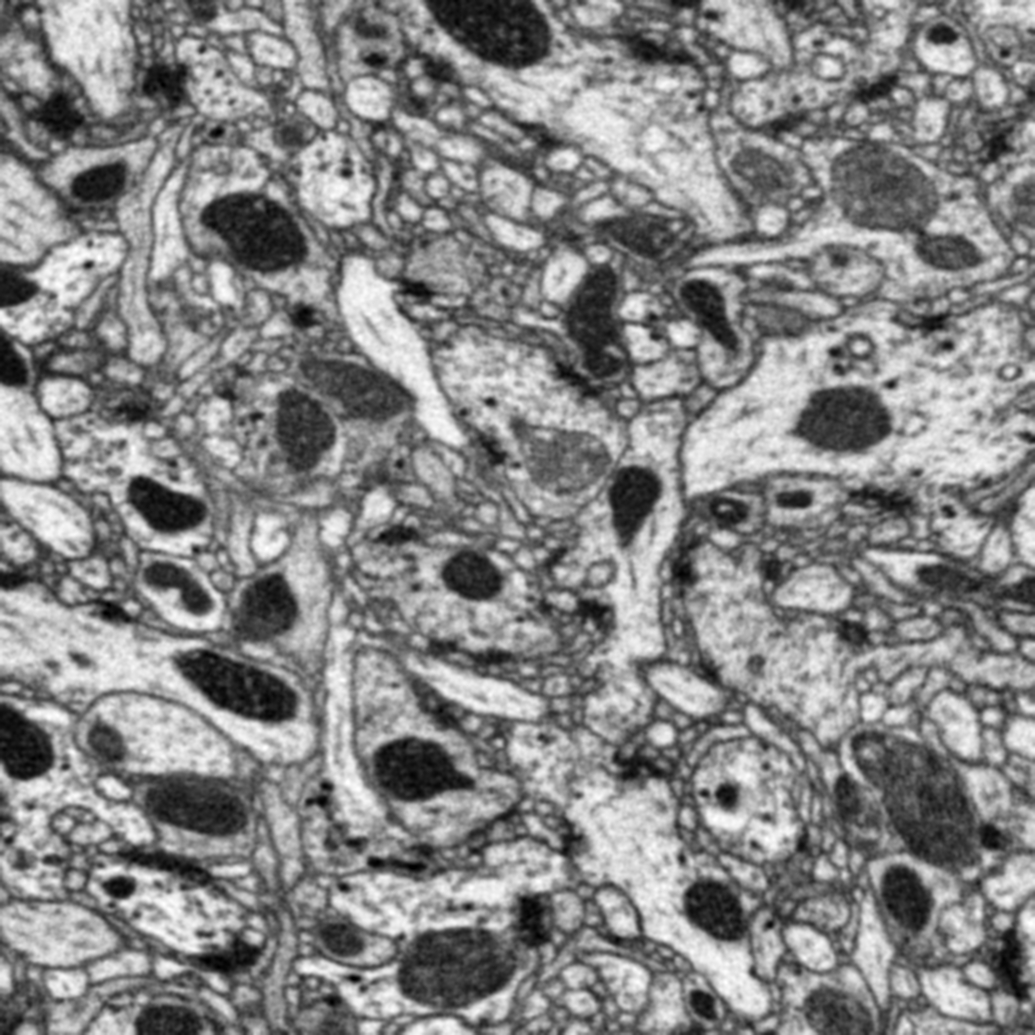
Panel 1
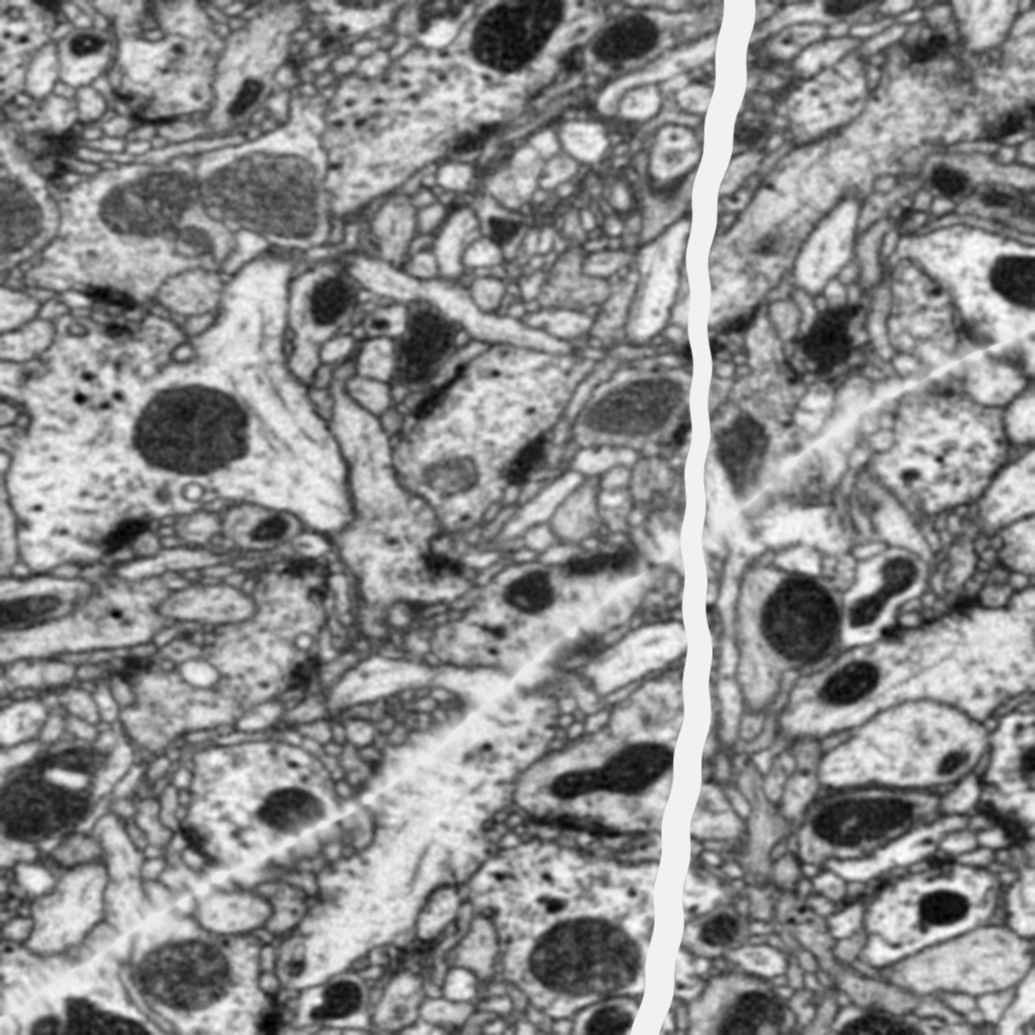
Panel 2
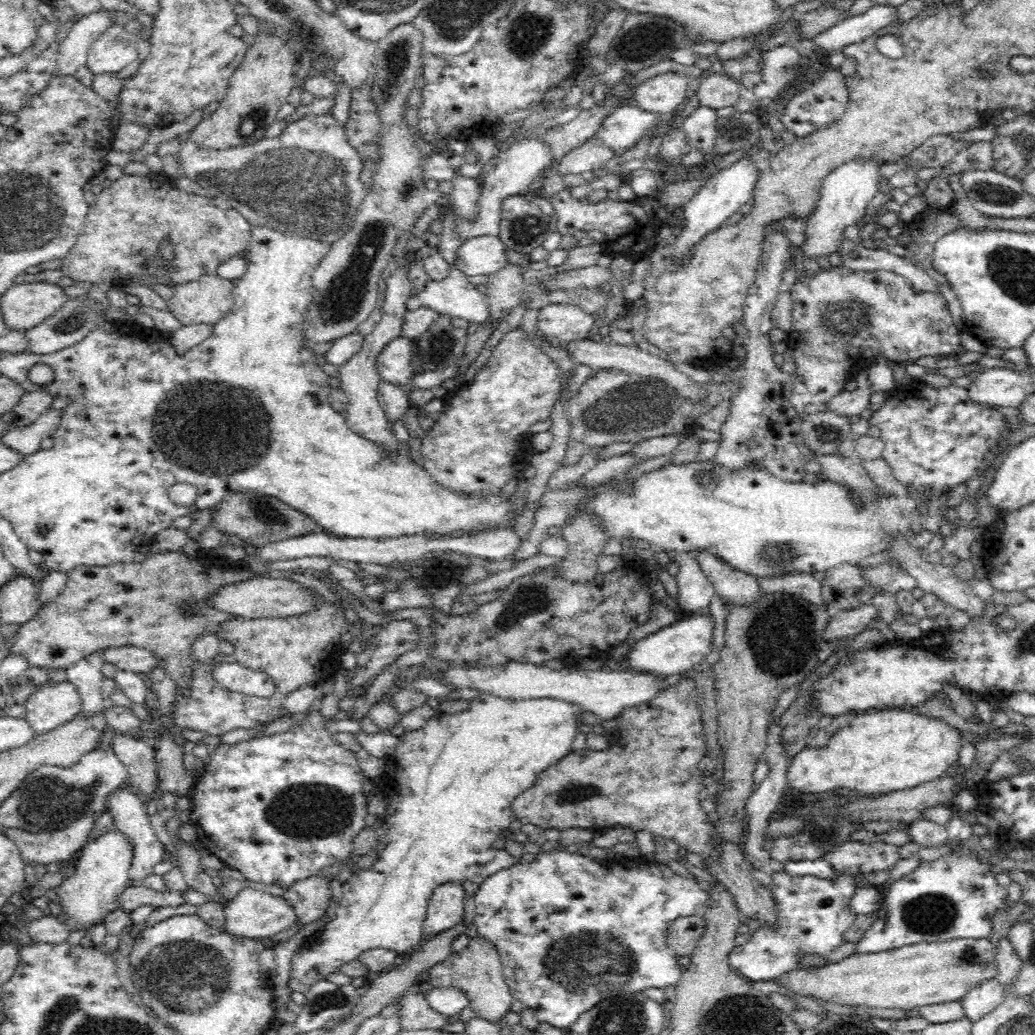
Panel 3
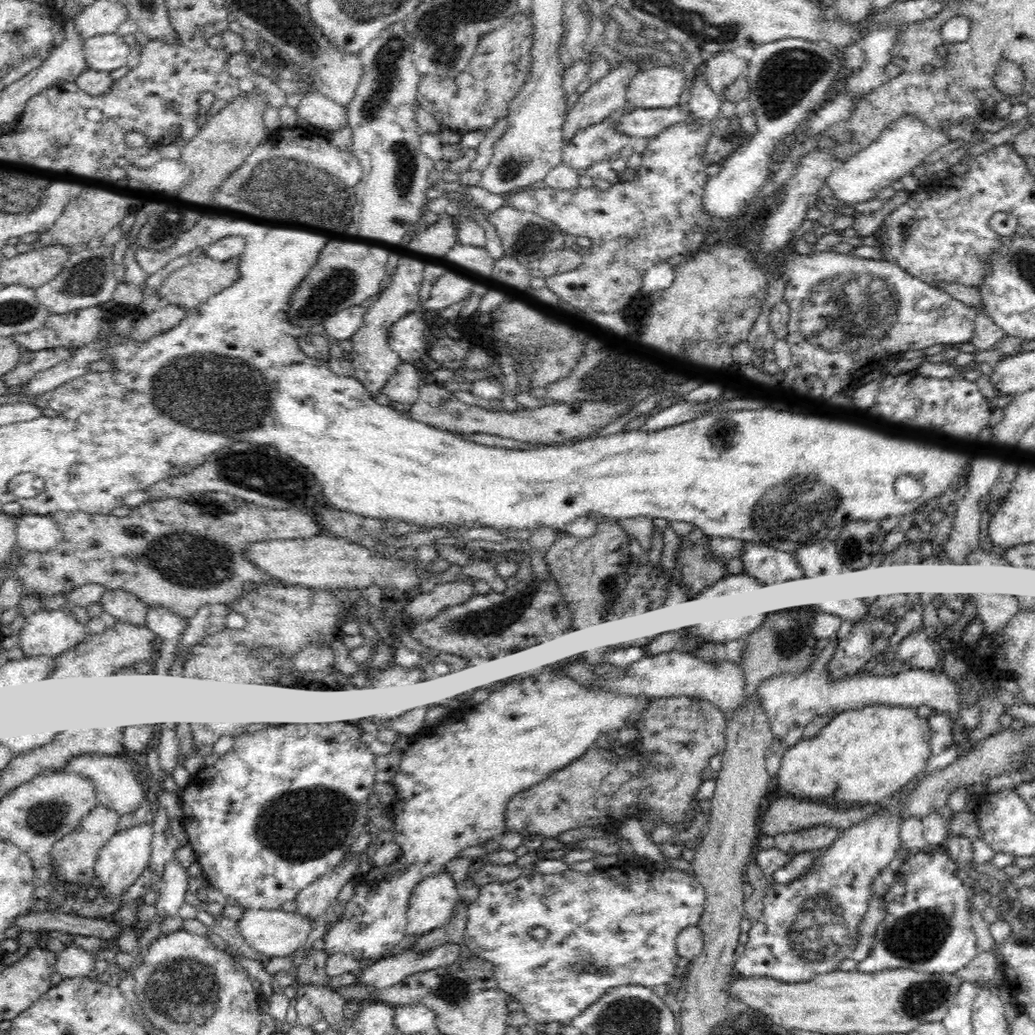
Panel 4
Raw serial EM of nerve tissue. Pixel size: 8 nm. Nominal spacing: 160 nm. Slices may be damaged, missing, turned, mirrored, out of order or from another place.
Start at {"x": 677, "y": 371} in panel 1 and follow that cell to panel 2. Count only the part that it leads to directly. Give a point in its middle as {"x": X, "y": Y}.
{"x": 376, "y": 397}

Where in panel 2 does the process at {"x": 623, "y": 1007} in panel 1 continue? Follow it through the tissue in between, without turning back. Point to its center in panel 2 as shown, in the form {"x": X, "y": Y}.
{"x": 398, "y": 1009}

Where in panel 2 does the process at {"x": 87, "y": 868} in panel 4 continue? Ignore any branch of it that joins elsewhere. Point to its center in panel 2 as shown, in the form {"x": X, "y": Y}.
{"x": 3, "y": 852}

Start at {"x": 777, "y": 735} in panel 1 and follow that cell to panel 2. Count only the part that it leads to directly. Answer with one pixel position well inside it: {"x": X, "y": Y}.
{"x": 268, "y": 714}

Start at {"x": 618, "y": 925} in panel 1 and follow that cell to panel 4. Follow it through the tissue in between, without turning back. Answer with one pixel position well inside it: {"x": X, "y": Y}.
{"x": 433, "y": 901}

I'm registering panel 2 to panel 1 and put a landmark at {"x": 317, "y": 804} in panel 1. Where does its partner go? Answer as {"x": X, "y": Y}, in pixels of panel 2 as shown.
{"x": 746, "y": 803}

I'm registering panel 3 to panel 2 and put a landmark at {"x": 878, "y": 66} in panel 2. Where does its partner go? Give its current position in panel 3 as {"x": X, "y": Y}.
{"x": 866, "y": 59}

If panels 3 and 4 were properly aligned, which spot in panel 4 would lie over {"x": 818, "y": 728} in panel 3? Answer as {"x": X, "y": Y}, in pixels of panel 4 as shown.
{"x": 818, "y": 720}

